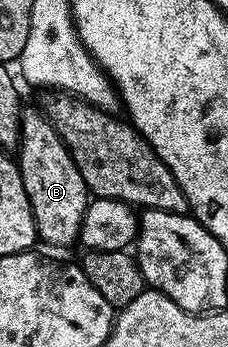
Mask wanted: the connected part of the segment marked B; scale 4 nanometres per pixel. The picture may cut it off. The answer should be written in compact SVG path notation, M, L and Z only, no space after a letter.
M22 108L21 144L19 146L19 168L27 199L35 219L38 238L49 245L69 245L81 235L81 220L87 211L91 194L83 183L83 175L69 154L63 139L55 131L52 121L44 112Z

